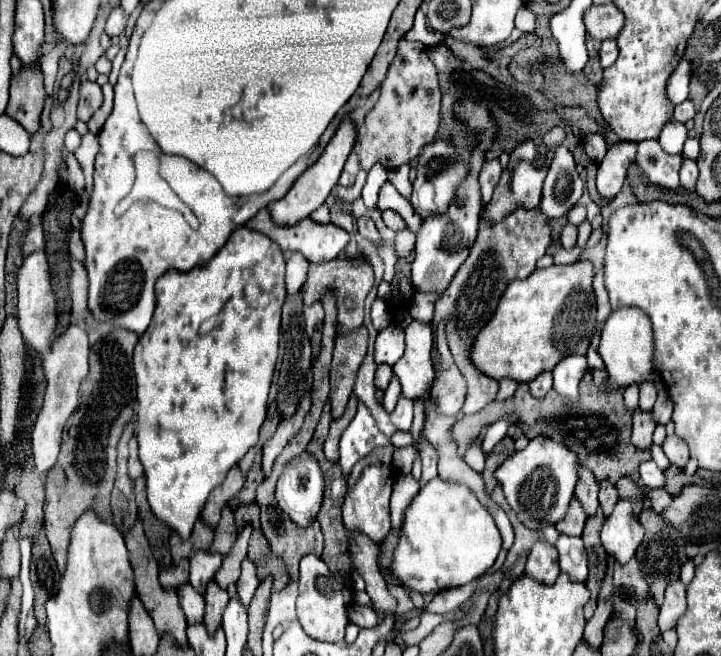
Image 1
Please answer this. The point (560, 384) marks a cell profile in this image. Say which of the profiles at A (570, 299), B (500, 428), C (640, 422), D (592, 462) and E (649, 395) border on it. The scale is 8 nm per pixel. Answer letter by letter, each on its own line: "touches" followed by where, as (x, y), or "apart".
A: touches (565, 357)
B: apart
C: apart
D: touches (578, 390)
E: apart

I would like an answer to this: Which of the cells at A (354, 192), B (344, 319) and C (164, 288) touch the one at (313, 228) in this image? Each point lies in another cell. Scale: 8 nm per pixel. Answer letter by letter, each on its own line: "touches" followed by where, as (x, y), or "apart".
A: apart
B: touches (325, 260)
C: touches (267, 236)

